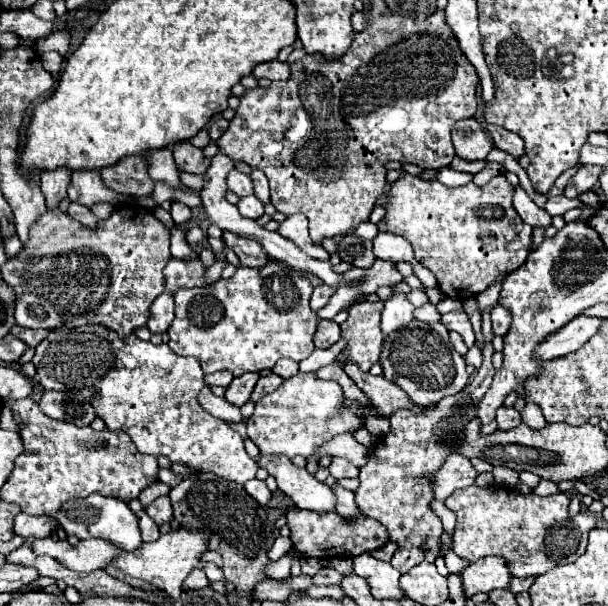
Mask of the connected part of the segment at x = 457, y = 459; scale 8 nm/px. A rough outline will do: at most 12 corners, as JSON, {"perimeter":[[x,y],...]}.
{"perimeter":[[461,453],[427,475],[435,499],[473,485],[477,471]]}

